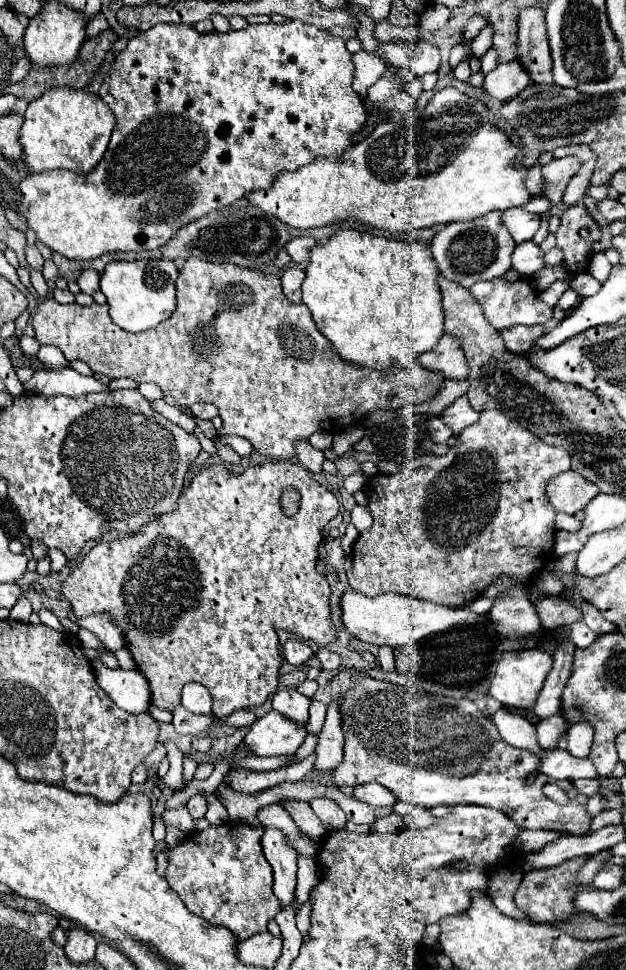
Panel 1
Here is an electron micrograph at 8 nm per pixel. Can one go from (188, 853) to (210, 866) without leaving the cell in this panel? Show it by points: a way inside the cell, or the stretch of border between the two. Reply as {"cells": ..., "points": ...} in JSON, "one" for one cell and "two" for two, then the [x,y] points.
{"cells":"one","points":[[192,849],[199,856]]}

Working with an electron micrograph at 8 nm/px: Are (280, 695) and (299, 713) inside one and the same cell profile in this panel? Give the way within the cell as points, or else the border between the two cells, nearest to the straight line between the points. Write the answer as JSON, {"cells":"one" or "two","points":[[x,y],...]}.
{"cells":"one","points":[[286,709]]}

